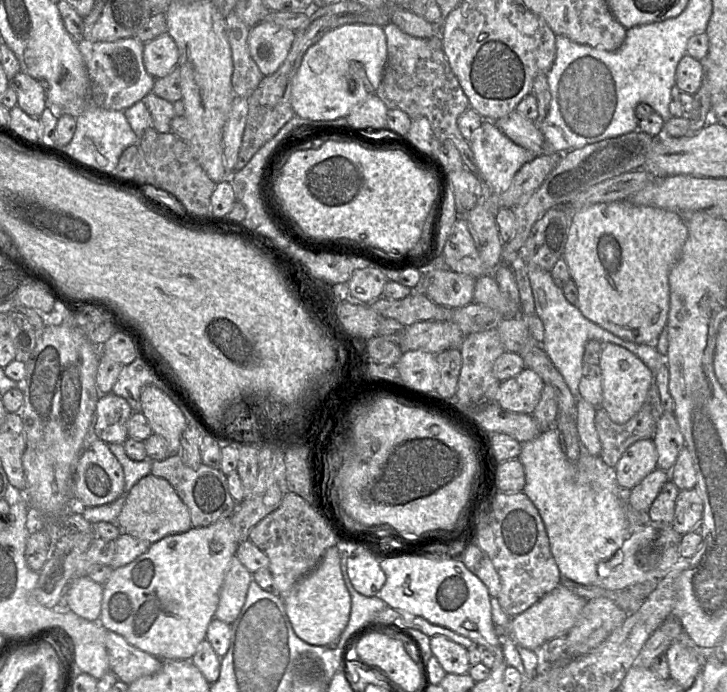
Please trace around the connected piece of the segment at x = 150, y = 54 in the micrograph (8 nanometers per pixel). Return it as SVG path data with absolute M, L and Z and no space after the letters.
M166 32L143 44L143 64L155 79L167 76L178 64L178 49Z

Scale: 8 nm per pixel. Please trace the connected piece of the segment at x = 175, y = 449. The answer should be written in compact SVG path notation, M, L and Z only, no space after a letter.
M153 385L144 386L140 393L142 413L152 432L167 442L170 455L179 453L180 438L187 420L174 401L164 391Z

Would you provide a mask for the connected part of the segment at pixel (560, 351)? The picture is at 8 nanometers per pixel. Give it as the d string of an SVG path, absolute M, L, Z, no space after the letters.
M527 262L527 268L533 291L535 314L542 320L545 328L542 347L578 402L578 399L582 399L579 393L579 383L584 366L583 356L586 343L595 339L602 344L613 343L625 348L626 340L588 320L576 305L568 302L562 288L554 282L551 272L532 262Z

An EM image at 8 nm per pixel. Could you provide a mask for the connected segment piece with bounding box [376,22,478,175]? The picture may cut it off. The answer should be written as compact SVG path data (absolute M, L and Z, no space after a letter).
M390 22L383 27L387 41L387 61L382 81L376 95L382 100L388 110L401 110L411 119L425 117L439 142L451 141L458 149L465 169L478 175L474 154L470 143L464 139L458 128L458 118L470 108L470 102L463 92L443 49L433 49L429 46L429 39L412 37Z

